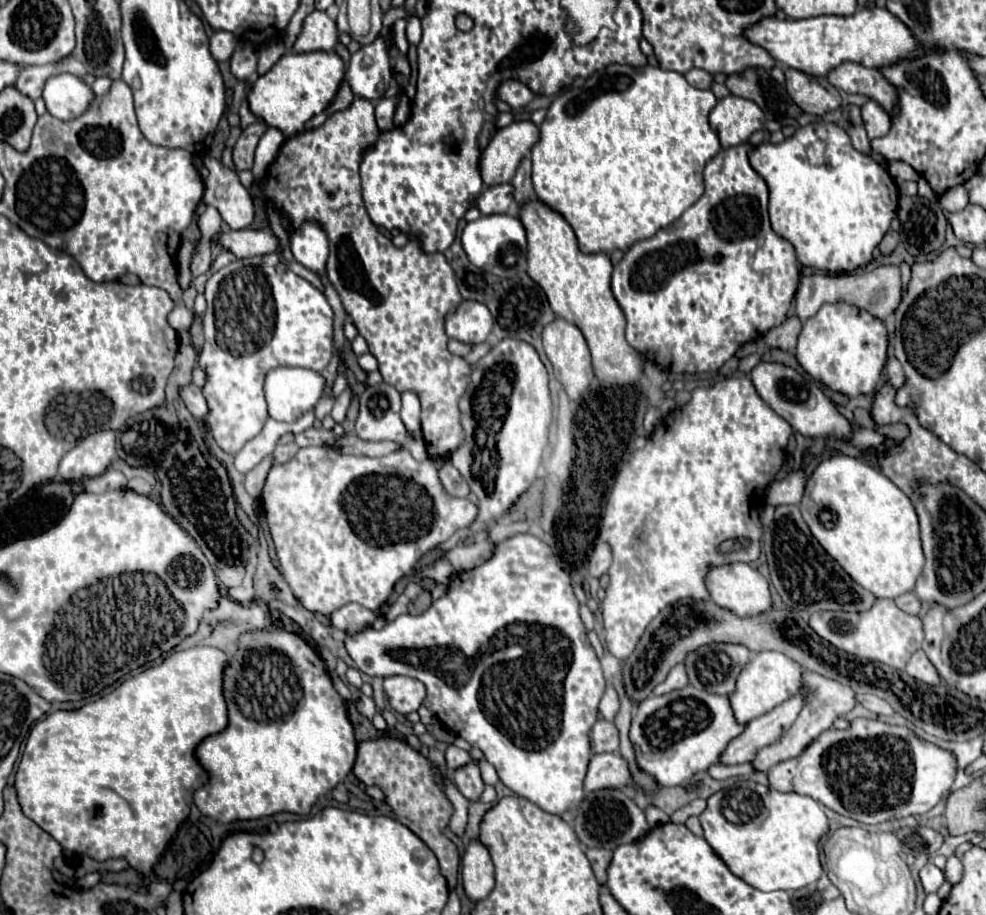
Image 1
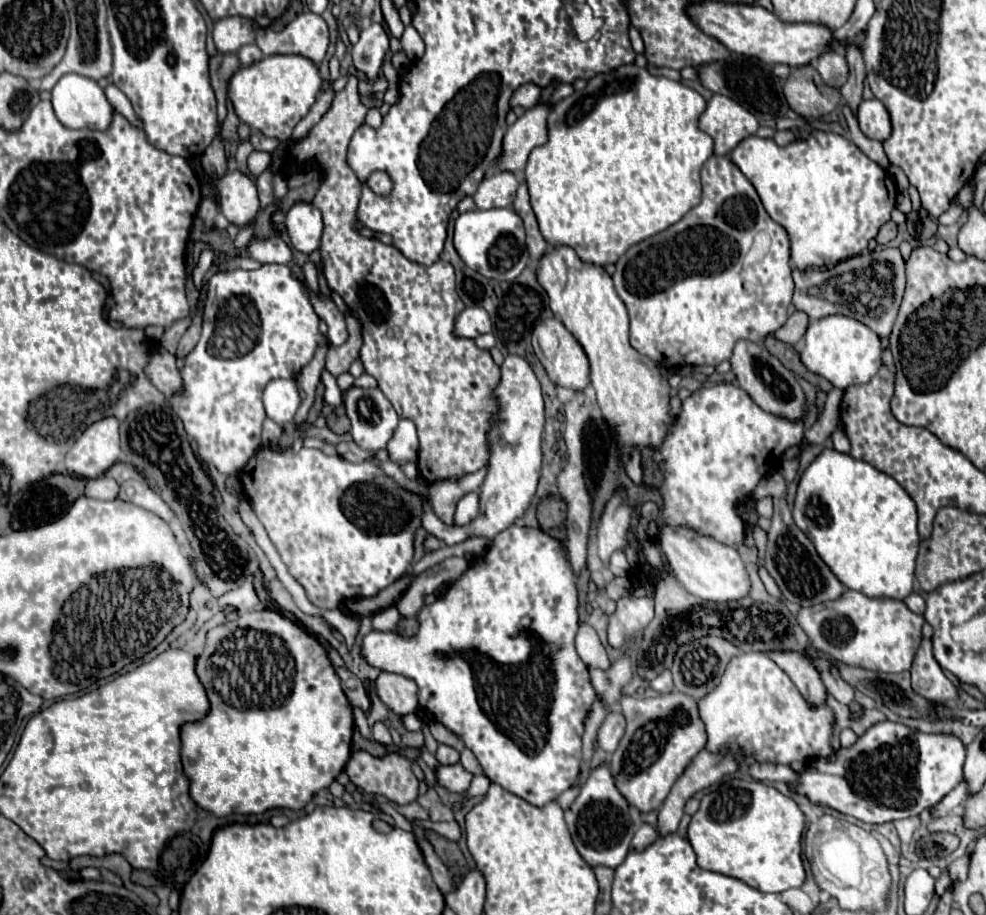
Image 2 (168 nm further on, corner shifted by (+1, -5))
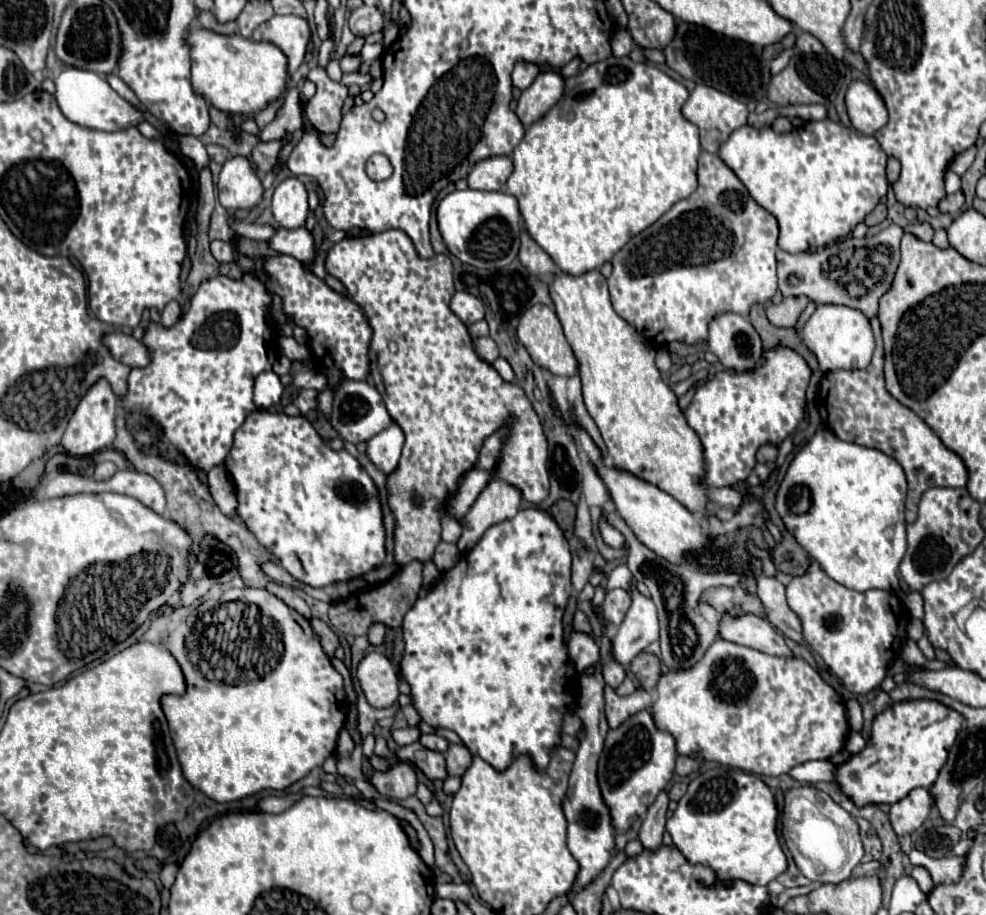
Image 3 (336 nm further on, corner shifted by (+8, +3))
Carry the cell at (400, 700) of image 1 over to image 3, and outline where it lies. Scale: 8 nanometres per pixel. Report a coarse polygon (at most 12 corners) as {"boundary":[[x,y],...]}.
{"boundary":[[382,653],[362,657],[358,681],[372,707],[398,701],[398,675]]}

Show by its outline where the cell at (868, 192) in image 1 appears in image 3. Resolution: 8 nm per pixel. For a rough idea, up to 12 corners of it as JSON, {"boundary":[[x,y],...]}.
{"boundary":[[836,121],[744,125],[722,161],[800,253],[886,197],[886,153]]}

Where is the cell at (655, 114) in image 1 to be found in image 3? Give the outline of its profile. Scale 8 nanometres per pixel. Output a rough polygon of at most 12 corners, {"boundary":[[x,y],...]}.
{"boundary":[[568,77],[506,191],[568,275],[696,191],[688,89]]}

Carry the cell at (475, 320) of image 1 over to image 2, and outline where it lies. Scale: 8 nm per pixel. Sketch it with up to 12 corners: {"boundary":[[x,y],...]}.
{"boundary":[[465,307],[455,321],[457,337],[491,331],[483,307]]}

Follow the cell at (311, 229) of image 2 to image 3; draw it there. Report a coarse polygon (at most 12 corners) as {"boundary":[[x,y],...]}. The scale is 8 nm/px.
{"boundary":[[296,177],[274,189],[272,213],[280,227],[304,227],[308,193]]}

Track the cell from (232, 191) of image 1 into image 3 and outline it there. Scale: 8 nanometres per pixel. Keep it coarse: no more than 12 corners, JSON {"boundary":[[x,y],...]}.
{"boundary":[[232,157],[218,177],[228,211],[252,209],[262,185],[248,159]]}

